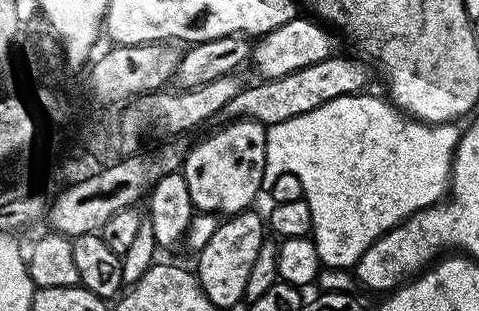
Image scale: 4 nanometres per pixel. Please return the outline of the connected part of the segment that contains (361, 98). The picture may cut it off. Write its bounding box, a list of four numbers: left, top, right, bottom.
[263,92,460,269]

